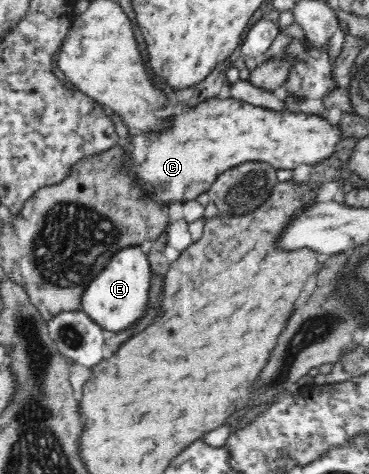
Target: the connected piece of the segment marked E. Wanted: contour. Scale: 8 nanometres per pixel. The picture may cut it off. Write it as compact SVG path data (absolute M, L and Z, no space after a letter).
M128 246L112 256L104 270L89 283L82 294L80 310L84 311L108 335L126 330L142 314L148 302L148 292L153 286L150 261L139 247Z

